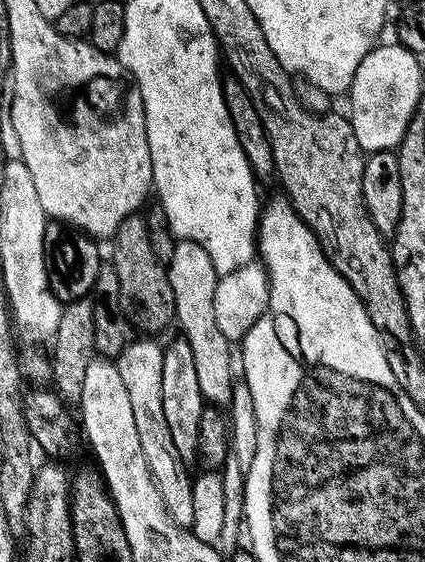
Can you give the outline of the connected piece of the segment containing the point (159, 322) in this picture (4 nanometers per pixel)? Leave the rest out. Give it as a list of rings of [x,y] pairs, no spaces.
[[[135,213],[124,217],[112,236],[114,259],[112,265],[118,274],[120,289],[127,300],[142,307],[143,332],[162,331],[175,322],[176,301],[172,297],[172,285],[166,276],[166,264],[159,261],[152,253],[152,241],[148,241],[148,225],[141,214]]]

